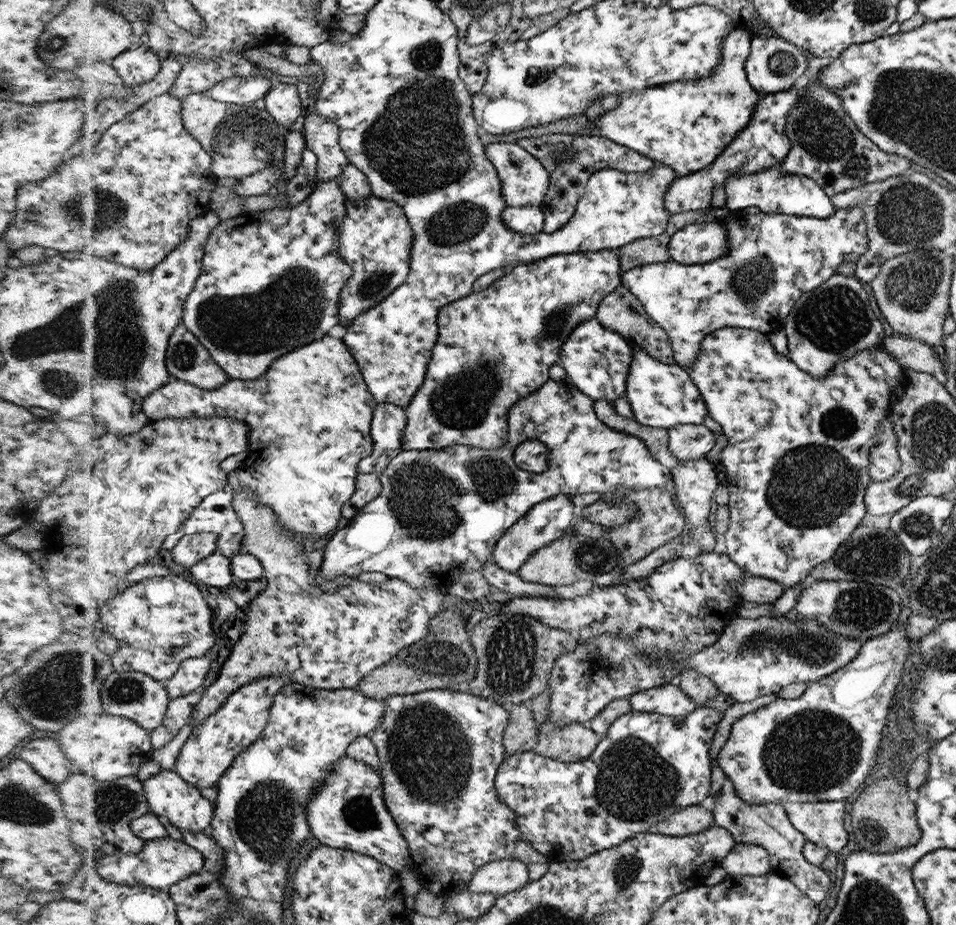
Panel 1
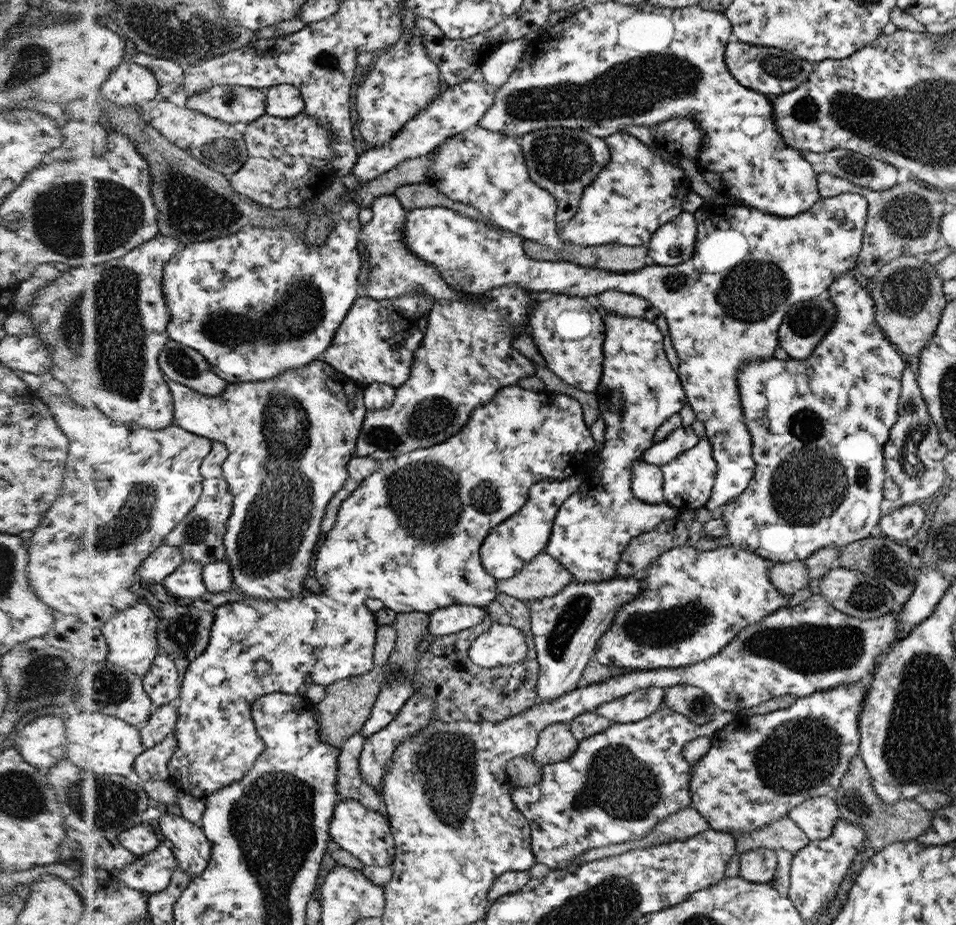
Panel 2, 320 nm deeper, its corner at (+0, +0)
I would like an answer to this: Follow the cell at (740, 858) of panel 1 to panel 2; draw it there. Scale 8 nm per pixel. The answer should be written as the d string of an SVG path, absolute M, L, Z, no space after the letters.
M756 847L738 856L739 876L756 883L770 883L777 871L777 852Z

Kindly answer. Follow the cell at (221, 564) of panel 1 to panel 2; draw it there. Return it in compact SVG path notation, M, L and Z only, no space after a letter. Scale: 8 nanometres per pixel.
M195 560L186 561L164 581L164 585L180 596L190 596L190 598L210 596L210 590L204 580L204 571L204 564Z

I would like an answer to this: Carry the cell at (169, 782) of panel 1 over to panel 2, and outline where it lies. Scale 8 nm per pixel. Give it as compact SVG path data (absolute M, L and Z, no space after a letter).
M168 811L160 822L165 836L174 842L181 867L186 868L194 879L203 875L213 859L213 844L203 827L186 816Z

